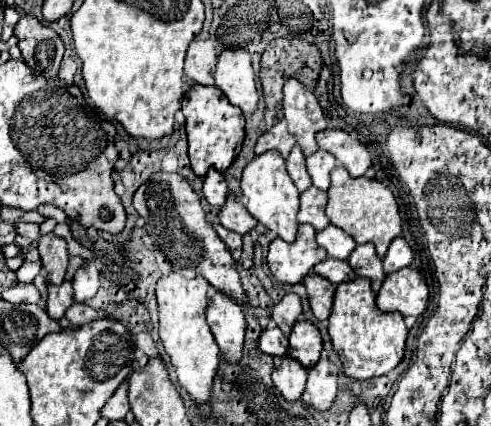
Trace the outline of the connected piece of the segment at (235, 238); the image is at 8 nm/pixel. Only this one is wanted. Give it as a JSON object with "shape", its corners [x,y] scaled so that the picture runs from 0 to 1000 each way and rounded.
{"shape":[[[438,523],[434,528],[434,538],[442,542],[442,552],[458,566],[458,575],[466,580],[466,589],[470,589],[470,599],[475,599],[475,608],[487,608],[491,603],[491,552],[487,547],[479,547],[479,542],[466,542],[466,538],[458,538],[454,528],[446,528],[446,523]]]}

